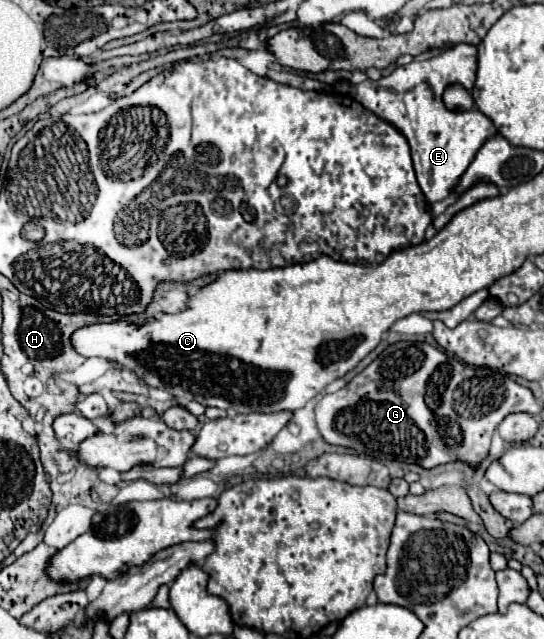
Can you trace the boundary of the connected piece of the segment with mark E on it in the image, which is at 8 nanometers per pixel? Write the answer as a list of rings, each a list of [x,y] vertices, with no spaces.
[[[461,43],[461,45],[455,45],[455,47],[447,49],[443,55],[433,57],[433,59],[411,61],[407,65],[395,67],[389,75],[381,77],[379,81],[365,79],[363,83],[357,83],[357,85],[353,85],[349,81],[337,81],[333,87],[337,91],[347,91],[349,95],[353,95],[363,107],[367,107],[369,111],[373,111],[381,119],[393,123],[407,137],[407,141],[411,145],[411,157],[413,157],[417,183],[421,187],[421,193],[425,195],[427,205],[433,207],[435,203],[449,197],[449,193],[455,189],[461,175],[465,173],[463,169],[473,161],[473,157],[481,149],[481,145],[497,133],[491,119],[485,117],[481,111],[475,111],[475,109],[473,111],[449,111],[441,101],[441,95],[443,95],[445,87],[451,85],[451,83],[461,83],[465,89],[473,89],[475,73],[477,73],[477,47]]]

